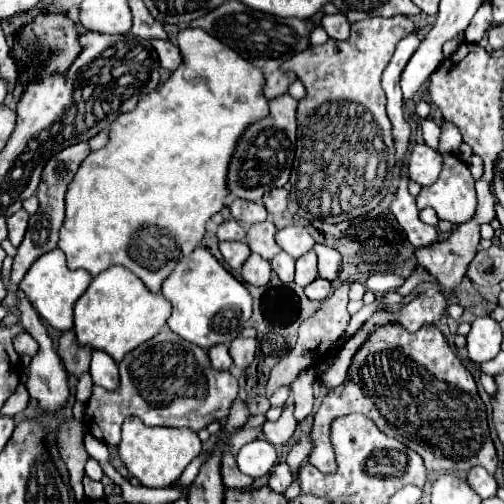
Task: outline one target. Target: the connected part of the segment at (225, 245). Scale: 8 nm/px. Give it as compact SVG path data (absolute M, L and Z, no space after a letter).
M220 242L220 252L232 270L240 270L250 256L250 248L246 242Z

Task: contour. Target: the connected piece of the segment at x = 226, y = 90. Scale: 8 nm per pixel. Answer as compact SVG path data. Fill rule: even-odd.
M184 26L184 28L178 30L176 40L178 40L178 48L184 56L184 64L174 74L170 74L170 78L164 86L160 86L156 92L144 96L140 100L140 104L136 106L136 110L118 116L118 120L110 126L110 142L104 148L100 148L96 152L90 152L90 156L86 156L86 160L80 164L80 168L78 168L78 172L76 172L74 180L70 182L68 192L66 192L66 218L64 218L64 224L60 228L60 244L58 244L58 248L64 250L64 254L66 254L68 268L72 268L72 270L84 268L84 270L90 272L90 276L98 276L100 272L108 270L110 266L124 266L124 268L132 270L146 284L146 288L152 290L154 294L160 292L160 286L162 286L164 278L172 272L176 262L184 256L188 256L200 244L200 240L204 236L206 220L212 214L220 212L222 200L228 194L228 190L226 190L226 170L228 170L228 162L230 162L230 156L234 152L238 136L244 132L244 128L248 124L252 124L252 122L256 122L256 120L260 120L268 114L268 100L262 94L264 76L256 66L252 66L250 62L240 58L232 48L228 48L226 44L222 44L220 40L216 40L214 36L206 34L200 28Z

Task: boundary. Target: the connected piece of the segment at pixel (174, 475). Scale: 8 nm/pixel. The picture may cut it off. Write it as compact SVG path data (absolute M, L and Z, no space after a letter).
M128 418L122 424L122 440L118 444L118 454L128 472L138 478L144 486L170 486L180 478L184 468L200 454L200 438L192 430L164 428L164 426L144 426L140 418Z

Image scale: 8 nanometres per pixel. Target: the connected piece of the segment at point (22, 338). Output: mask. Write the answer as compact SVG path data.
M20 332L20 336L16 336L16 340L14 340L14 348L20 354L34 356L38 352L38 342L32 340L32 336L28 336L28 332Z

